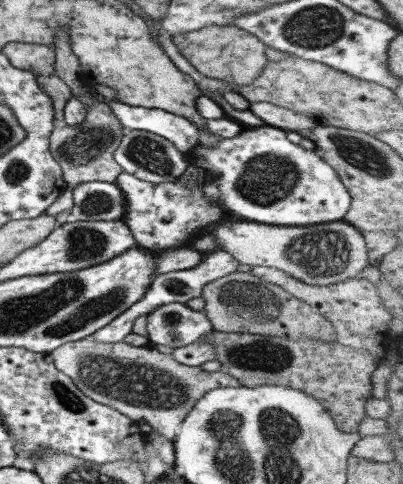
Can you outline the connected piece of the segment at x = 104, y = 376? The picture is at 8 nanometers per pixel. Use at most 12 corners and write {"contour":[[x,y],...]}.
{"contour":[[92,337],[49,353],[86,397],[171,440],[222,372]]}

